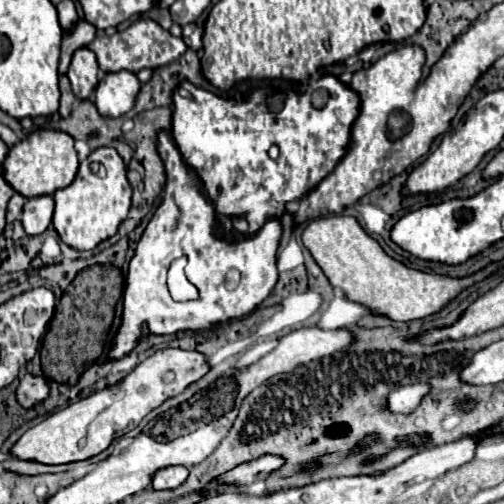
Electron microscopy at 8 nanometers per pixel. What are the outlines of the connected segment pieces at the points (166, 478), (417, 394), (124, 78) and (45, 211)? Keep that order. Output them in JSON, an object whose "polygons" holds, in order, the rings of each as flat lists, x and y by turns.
{"polygons":[[[164,467,160,471,156,471,154,479,152,479,152,487,154,489,176,489,180,487,188,477,188,469,186,467]],[[410,385,410,387,400,387,398,391,390,393,390,411,394,413,410,413,412,409,418,407,420,399,428,393,426,385]],[[132,71,104,73,96,85,96,107,104,117,120,117,134,105,140,81]],[[40,195,26,199,26,205,22,209,22,225,28,235,40,235,48,229,52,223,52,211,54,211,54,199,52,195]]]}

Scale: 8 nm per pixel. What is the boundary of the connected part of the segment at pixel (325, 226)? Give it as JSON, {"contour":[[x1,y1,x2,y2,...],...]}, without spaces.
{"contour":[[332,215,310,221,304,227,302,241,320,265,320,269,330,279,332,287,344,289,344,293,352,301,370,307,374,313,384,313,394,321,412,321,428,317,440,311,464,287,470,287,480,279,480,271,462,279,454,279,448,275,408,269,400,261,388,257,378,245,378,241,372,239,354,217,346,215]]}

